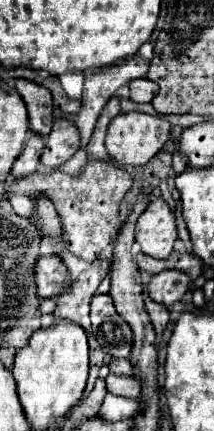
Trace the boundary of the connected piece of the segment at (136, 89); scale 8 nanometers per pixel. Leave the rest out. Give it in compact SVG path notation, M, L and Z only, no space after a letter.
M149 79L131 81L131 99L137 103L151 103L151 99L159 93L159 85Z

